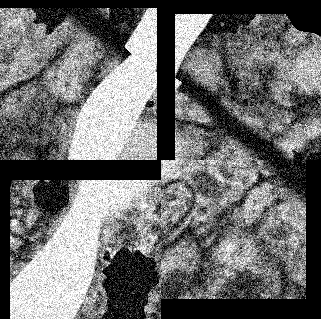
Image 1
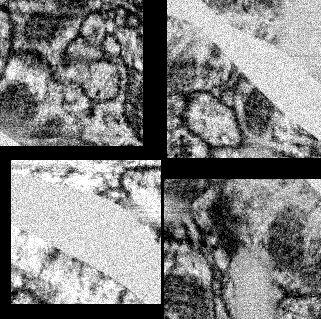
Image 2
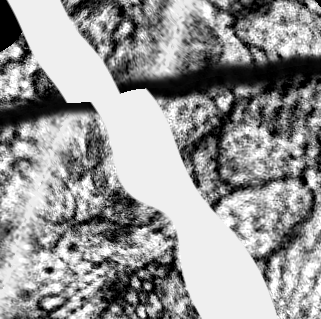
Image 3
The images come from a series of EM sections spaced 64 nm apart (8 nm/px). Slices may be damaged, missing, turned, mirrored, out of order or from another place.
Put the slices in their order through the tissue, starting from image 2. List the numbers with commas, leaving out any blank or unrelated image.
2, 1, 3

